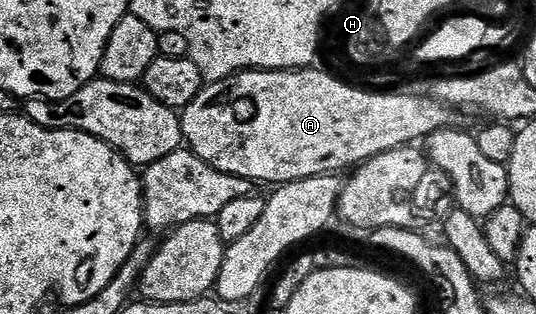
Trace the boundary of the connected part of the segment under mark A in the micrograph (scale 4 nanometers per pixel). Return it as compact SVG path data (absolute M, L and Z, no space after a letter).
M296 69L296 70L243 70L241 74L234 74L223 82L211 82L203 85L201 92L195 96L181 111L182 137L185 145L193 150L200 160L212 164L212 168L220 168L220 172L228 172L232 176L247 178L252 183L274 182L273 184L285 184L288 182L299 182L305 178L319 178L321 174L337 175L338 170L349 171L357 168L369 158L380 156L389 150L395 150L401 146L409 146L419 140L425 140L438 130L447 129L454 118L455 111L447 106L445 102L438 101L433 96L421 98L418 94L394 94L398 92L382 92L377 94L374 90L361 90L358 86L349 86L349 81L335 78L326 70L321 69Z

